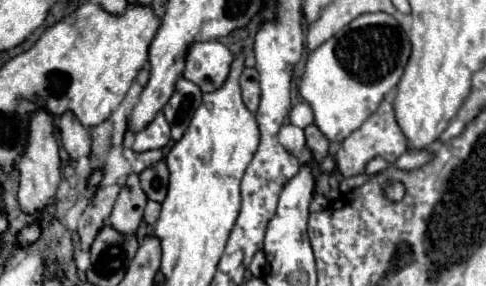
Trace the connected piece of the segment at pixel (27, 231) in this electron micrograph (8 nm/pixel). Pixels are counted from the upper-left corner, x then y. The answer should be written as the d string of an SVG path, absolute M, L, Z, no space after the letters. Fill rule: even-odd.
M33 224L33 226L29 226L29 228L23 228L23 230L19 232L19 236L17 236L19 244L23 244L23 246L35 242L37 238L39 238L39 226L37 226L37 224Z

